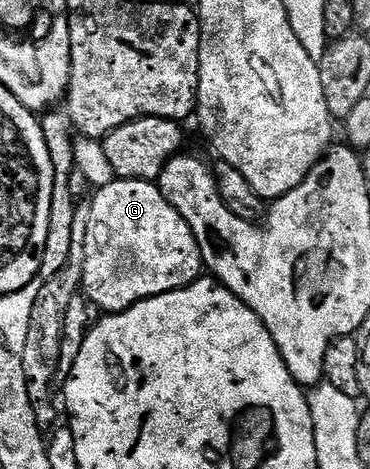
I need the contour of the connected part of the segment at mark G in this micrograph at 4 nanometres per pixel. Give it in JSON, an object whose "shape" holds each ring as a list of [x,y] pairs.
{"shape":[[[116,178],[114,183],[98,188],[90,196],[89,229],[85,229],[85,273],[82,294],[100,312],[128,311],[135,303],[187,287],[200,278],[203,258],[189,225],[169,205],[154,182]]]}

